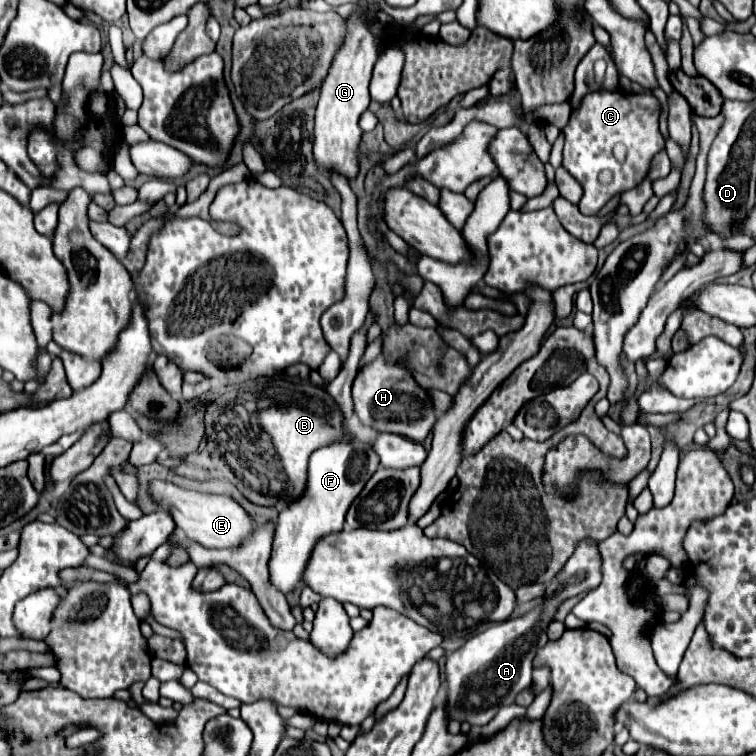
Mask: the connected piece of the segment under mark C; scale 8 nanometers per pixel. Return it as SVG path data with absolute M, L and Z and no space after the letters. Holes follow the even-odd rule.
M595 90L581 98L579 108L571 112L569 124L563 128L563 166L583 186L585 194L579 202L579 210L583 214L593 216L615 194L635 188L649 174L653 156L665 148L659 132L659 116L661 102L651 94ZM603 174L609 174L609 180L603 180Z

